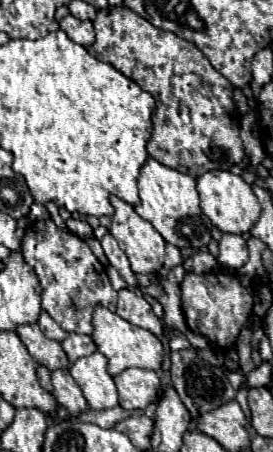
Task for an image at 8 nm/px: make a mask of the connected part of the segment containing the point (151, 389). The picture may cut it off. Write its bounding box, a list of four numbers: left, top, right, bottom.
[114,367,160,409]

